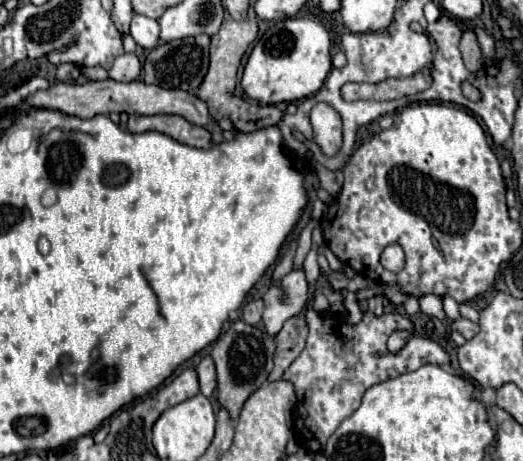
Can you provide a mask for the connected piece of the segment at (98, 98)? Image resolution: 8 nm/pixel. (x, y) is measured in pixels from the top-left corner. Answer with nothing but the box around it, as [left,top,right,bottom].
[27,80,209,126]

